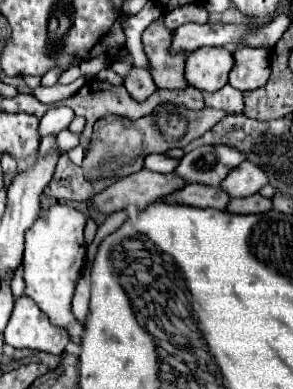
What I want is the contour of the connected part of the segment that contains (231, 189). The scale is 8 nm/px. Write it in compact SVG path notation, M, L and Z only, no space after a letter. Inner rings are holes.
M241 162L241 166L233 168L227 178L221 182L221 188L231 194L231 198L245 198L255 194L261 186L267 184L267 176L259 166L251 162Z

